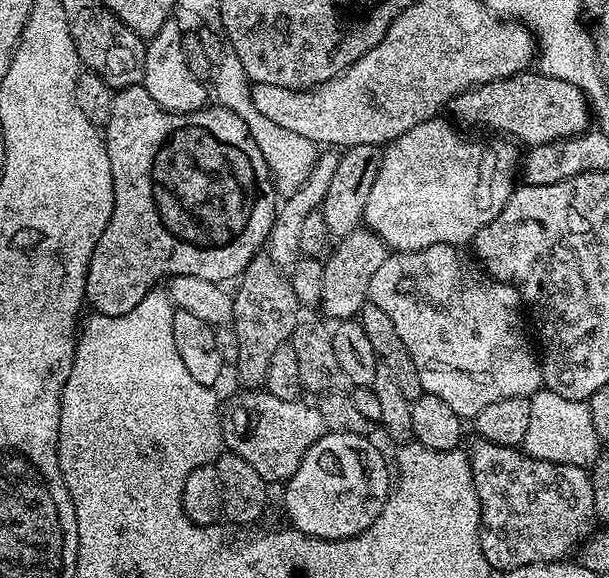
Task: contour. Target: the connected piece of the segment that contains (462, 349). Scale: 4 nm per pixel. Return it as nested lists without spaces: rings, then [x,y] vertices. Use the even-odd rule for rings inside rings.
[[[430,246],[420,250],[388,253],[385,264],[381,264],[381,268],[377,268],[377,273],[373,276],[369,300],[373,304],[377,304],[377,308],[381,308],[381,312],[385,312],[389,316],[389,320],[393,320],[393,324],[397,328],[397,336],[401,336],[401,344],[405,344],[409,356],[413,356],[413,364],[417,364],[417,372],[421,376],[424,391],[445,400],[445,404],[449,404],[449,408],[453,408],[453,412],[457,412],[460,418],[471,420],[474,419],[477,412],[481,412],[481,408],[493,404],[493,400],[505,400],[509,396],[530,398],[532,394],[536,394],[543,386],[543,367],[540,355],[537,353],[532,339],[531,342],[527,339],[527,330],[523,327],[525,307],[523,297],[519,295],[517,288],[495,281],[482,265],[476,264],[470,257],[467,259],[463,253],[462,249],[454,246]]]

